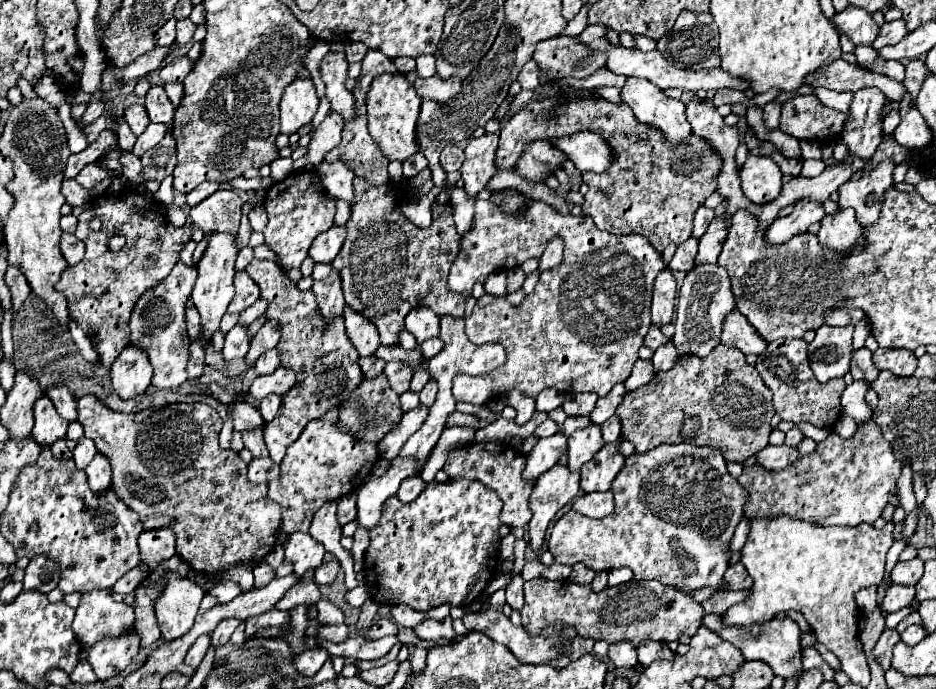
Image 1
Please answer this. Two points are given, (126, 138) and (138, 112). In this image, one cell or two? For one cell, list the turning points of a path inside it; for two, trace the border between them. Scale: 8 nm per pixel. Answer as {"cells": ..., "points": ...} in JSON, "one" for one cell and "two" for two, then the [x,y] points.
{"cells":"two","points":[[124,116],[124,119],[126,119],[126,121],[128,122],[130,129],[134,132],[134,135],[137,136]]}

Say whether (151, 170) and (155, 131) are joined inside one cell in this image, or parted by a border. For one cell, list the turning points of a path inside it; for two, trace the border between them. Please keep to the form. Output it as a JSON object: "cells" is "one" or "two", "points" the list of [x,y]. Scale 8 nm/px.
{"cells":"two","points":[[141,158],[148,149],[158,145],[166,136],[166,133],[170,131]]}

